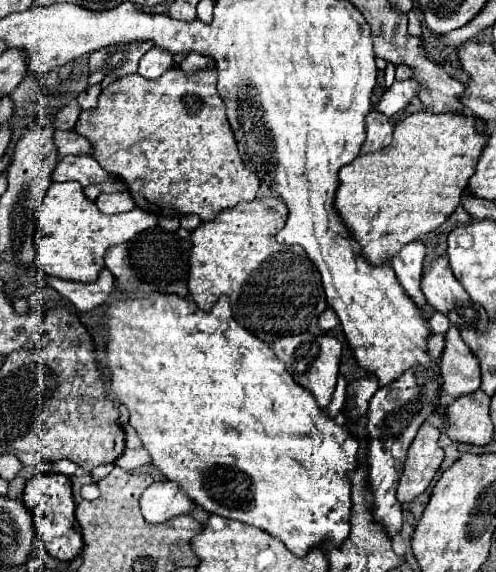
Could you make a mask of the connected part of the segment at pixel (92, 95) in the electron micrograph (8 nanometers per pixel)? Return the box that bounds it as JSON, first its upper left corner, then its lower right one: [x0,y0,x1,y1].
[78,84,102,110]

